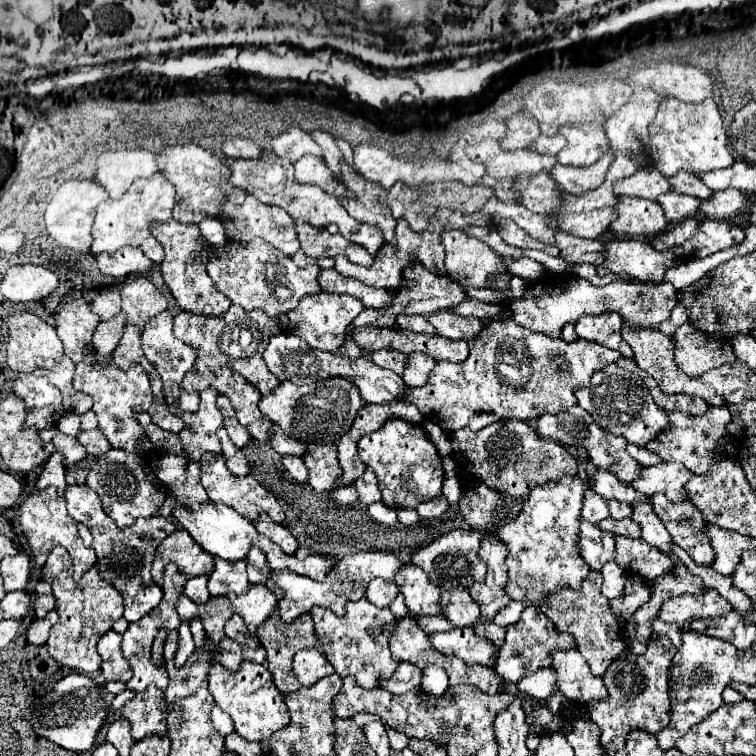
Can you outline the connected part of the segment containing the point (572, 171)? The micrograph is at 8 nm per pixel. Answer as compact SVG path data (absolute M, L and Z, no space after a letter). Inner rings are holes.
M609 149L605 157L601 157L601 161L597 161L597 165L591 167L563 167L561 163L557 163L551 169L551 177L559 189L573 195L581 195L585 191L597 189L605 181L611 161L613 161L613 151Z

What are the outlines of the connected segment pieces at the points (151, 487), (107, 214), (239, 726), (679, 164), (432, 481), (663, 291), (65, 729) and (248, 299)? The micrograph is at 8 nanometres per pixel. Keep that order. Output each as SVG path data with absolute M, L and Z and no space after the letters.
M109 449L95 461L87 475L87 487L99 495L105 513L117 527L129 527L139 517L155 517L167 497L165 487L143 457L137 457L137 453L125 453L123 449Z
M155 173L149 179L137 179L119 199L107 199L97 207L97 217L93 225L93 245L91 253L113 253L125 245L139 247L153 263L161 263L161 243L151 235L149 225L153 221L169 221L171 209L175 205L175 189L165 179L163 173Z
M219 663L209 669L209 693L235 723L235 731L247 741L265 741L275 731L289 725L289 711L283 705L283 695L277 691L271 673L257 663L241 663L237 671L229 671Z
M665 99L659 105L657 117L649 125L649 143L651 143L651 163L665 177L675 175L677 171L705 173L713 169L723 169L733 165L733 153L729 137L723 129L719 109L713 99L701 103L681 103L677 99Z
M403 419L387 421L379 431L361 437L359 457L371 467L379 479L379 489L383 493L383 503L391 509L415 507L441 495L443 469L441 455L435 445L427 439L421 425L413 425Z
M565 279L561 281L537 281L527 287L527 291L541 291L539 295L525 293L521 299L515 299L509 305L511 317L517 325L527 327L531 331L541 331L549 337L559 339L561 329L567 323L575 323L583 313L605 313L605 311L617 311L623 321L631 327L639 329L659 329L659 323L665 321L677 303L677 291L669 283L649 285L649 283L621 283L613 281L605 287L595 287L585 279Z
M69 673L67 677L59 679L49 691L43 693L43 703L47 703L45 713L37 715L37 719L33 717L33 731L63 749L75 753L89 751L95 743L99 727L111 711L113 697L115 695L111 695L105 685L99 685L81 673Z
M253 239L249 243L227 241L221 247L211 247L207 273L217 289L225 293L235 305L241 305L245 311L263 309L269 317L289 313L291 309L295 309L295 303L303 295L321 291L317 283L317 265L307 265L305 269L297 267L285 253L277 251L273 245L261 239Z

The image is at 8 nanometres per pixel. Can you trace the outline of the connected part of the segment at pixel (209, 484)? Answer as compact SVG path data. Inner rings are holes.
M205 453L201 457L201 483L203 483L203 487L205 487L205 491L207 491L211 501L225 503L225 505L233 507L237 513L241 513L243 517L251 519L251 521L255 521L259 517L259 513L265 511L265 513L271 515L273 521L279 521L279 523L287 525L285 523L285 513L283 513L277 497L271 491L267 491L251 473L247 477L231 475L221 453Z

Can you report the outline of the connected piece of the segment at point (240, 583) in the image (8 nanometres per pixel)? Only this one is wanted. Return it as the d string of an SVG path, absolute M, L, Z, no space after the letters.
M215 557L215 569L209 575L209 583L207 589L213 597L221 597L227 593L235 593L241 595L245 591L249 591L251 583L247 579L247 571L245 571L247 561L239 559L239 561L225 561Z

